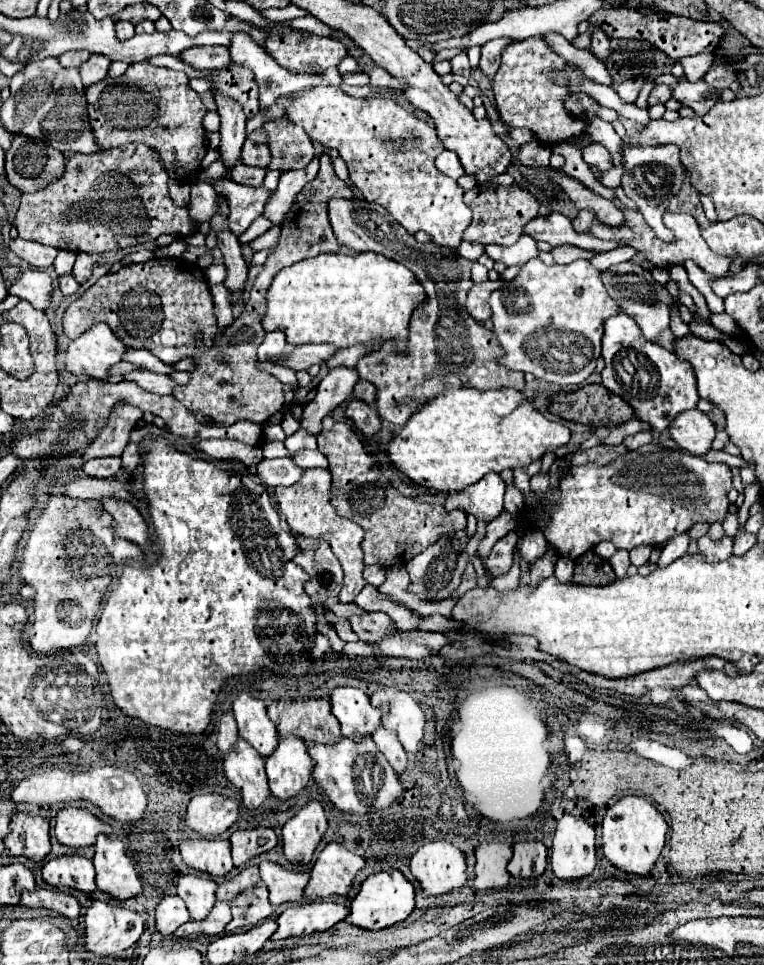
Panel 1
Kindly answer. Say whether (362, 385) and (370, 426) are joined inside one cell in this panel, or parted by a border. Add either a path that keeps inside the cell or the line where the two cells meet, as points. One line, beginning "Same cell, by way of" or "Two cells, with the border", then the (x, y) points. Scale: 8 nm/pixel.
Two cells, with the border (352, 397), (362, 400), (363, 402), (366, 402), (369, 406), (373, 406)

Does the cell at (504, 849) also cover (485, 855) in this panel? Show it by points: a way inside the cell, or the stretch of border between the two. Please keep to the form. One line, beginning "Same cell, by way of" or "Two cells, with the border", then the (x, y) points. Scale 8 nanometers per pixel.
Same cell, by way of (495, 855)

